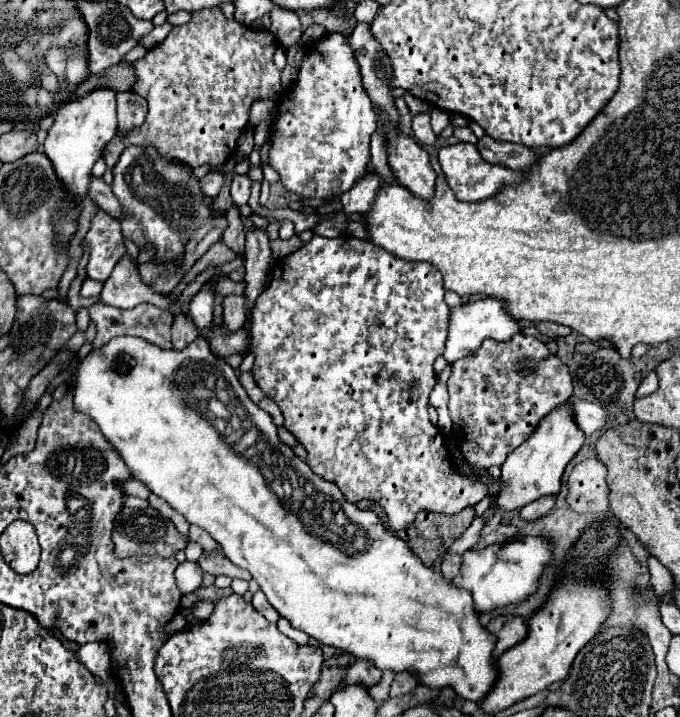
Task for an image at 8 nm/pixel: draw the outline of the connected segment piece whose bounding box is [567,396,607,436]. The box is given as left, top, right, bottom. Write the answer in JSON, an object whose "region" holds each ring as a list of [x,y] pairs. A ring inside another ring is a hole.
{"region":[[[569,398],[567,400],[573,408],[573,418],[577,422],[577,426],[585,432],[585,436],[591,436],[593,432],[605,428],[607,424],[607,410],[599,404],[591,404],[591,402],[583,402],[579,398]]]}

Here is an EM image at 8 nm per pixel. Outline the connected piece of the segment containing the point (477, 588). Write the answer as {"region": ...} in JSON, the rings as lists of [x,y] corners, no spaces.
{"region":[[[525,536],[521,540],[511,540],[503,546],[489,546],[485,550],[469,550],[463,554],[461,572],[455,584],[467,588],[473,594],[475,610],[479,614],[503,608],[509,604],[519,604],[537,592],[537,580],[543,574],[545,564],[551,560],[553,550],[549,540],[539,536]]]}

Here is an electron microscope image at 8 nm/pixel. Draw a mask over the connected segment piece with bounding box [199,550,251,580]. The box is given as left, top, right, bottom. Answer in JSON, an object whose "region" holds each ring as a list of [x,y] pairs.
{"region":[[[221,550],[217,552],[203,552],[199,558],[199,566],[203,572],[213,574],[213,576],[229,576],[229,578],[243,578],[251,580],[251,574],[239,566],[235,566]]]}

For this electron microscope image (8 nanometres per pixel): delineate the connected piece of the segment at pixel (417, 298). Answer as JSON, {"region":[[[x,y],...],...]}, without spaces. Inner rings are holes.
{"region":[[[313,236],[307,244],[303,244],[297,252],[289,254],[283,264],[273,264],[271,268],[271,280],[263,294],[257,298],[253,308],[253,326],[251,326],[251,350],[255,352],[255,364],[253,364],[253,376],[257,386],[269,396],[283,412],[285,428],[299,440],[299,444],[307,450],[307,464],[309,468],[319,474],[321,478],[333,482],[339,486],[347,502],[357,504],[359,500],[373,500],[383,506],[383,510],[389,516],[389,524],[393,530],[409,528],[421,510],[429,512],[441,512],[441,514],[459,514],[467,506],[475,506],[487,496],[487,486],[481,480],[473,480],[469,476],[463,476],[455,470],[451,456],[445,446],[445,438],[429,422],[427,406],[429,406],[429,394],[435,386],[435,372],[433,372],[433,360],[443,354],[443,344],[447,338],[447,320],[449,320],[449,306],[443,300],[443,278],[439,270],[431,264],[423,262],[407,262],[401,260],[387,250],[375,246],[369,240],[359,238],[323,238]]]}

